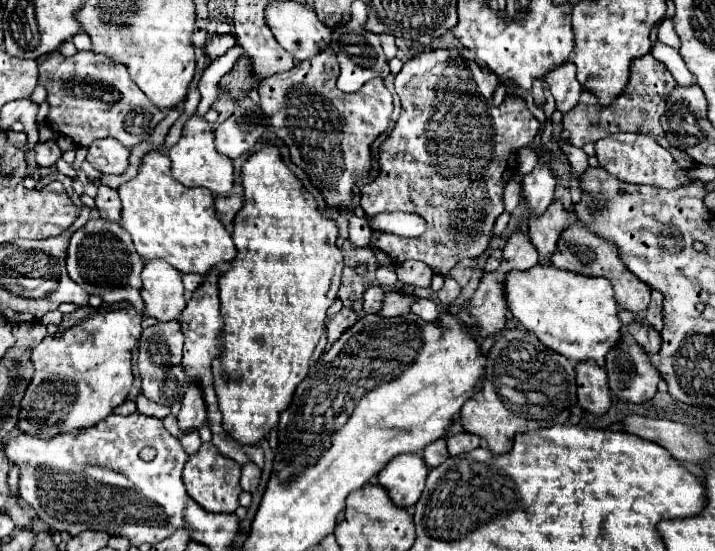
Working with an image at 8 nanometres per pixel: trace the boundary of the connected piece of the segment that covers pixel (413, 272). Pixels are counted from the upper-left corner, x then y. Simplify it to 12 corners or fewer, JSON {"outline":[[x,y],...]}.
{"outline":[[416,260],[398,264],[402,284],[430,288],[432,268]]}

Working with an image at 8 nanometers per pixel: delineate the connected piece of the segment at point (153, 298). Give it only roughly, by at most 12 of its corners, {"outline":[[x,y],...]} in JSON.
{"outline":[[164,260],[142,270],[144,310],[158,322],[180,320],[182,276]]}

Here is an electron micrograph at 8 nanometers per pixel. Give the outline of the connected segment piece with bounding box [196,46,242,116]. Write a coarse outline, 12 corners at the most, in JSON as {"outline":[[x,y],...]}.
{"outline":[[240,46],[216,58],[202,74],[201,101],[196,115],[204,116],[218,96],[220,78],[242,56]]}

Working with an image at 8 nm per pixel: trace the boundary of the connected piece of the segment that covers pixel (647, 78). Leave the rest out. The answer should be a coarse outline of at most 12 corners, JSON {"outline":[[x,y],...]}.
{"outline":[[652,54],[632,62],[608,108],[582,92],[564,114],[570,144],[616,132],[660,136],[676,80]]}

